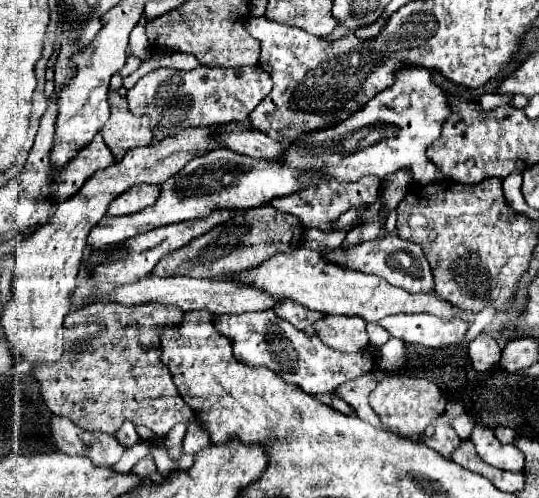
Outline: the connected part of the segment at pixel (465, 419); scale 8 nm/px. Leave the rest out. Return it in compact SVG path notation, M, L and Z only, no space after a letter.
M464 411L464 413L460 413L460 415L456 415L456 417L450 419L450 427L458 433L460 439L464 439L464 437L470 437L472 427L474 427L474 419L472 419L470 413Z

